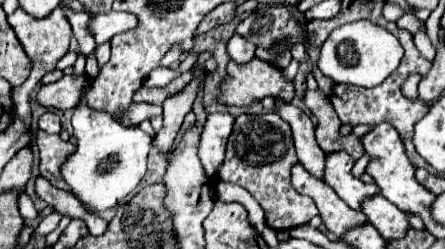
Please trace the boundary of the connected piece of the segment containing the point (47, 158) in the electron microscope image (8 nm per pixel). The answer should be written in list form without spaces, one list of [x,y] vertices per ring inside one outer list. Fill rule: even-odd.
[[[38,132],[36,136],[36,144],[38,144],[38,154],[40,154],[40,174],[44,178],[48,178],[56,188],[62,190],[70,190],[70,186],[62,180],[60,174],[60,166],[66,162],[68,156],[74,154],[74,144],[64,142],[58,134],[46,134],[46,132]]]

